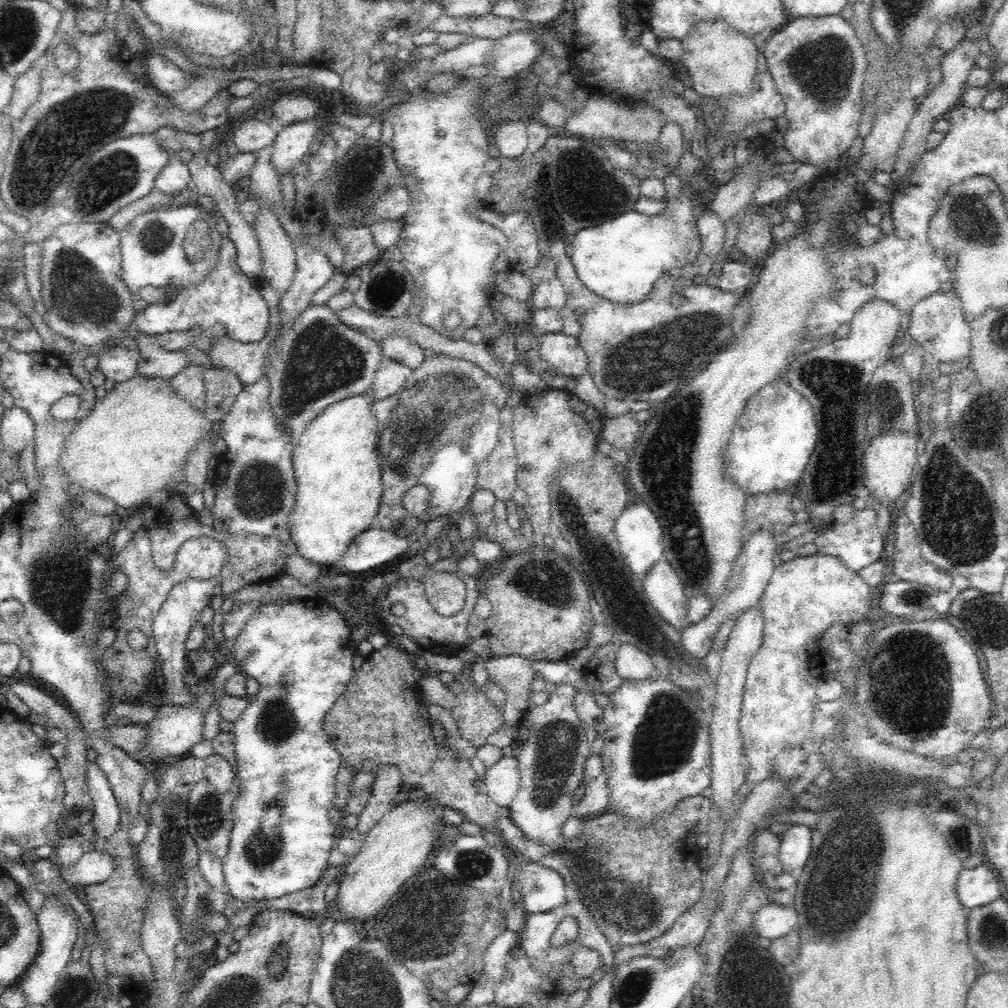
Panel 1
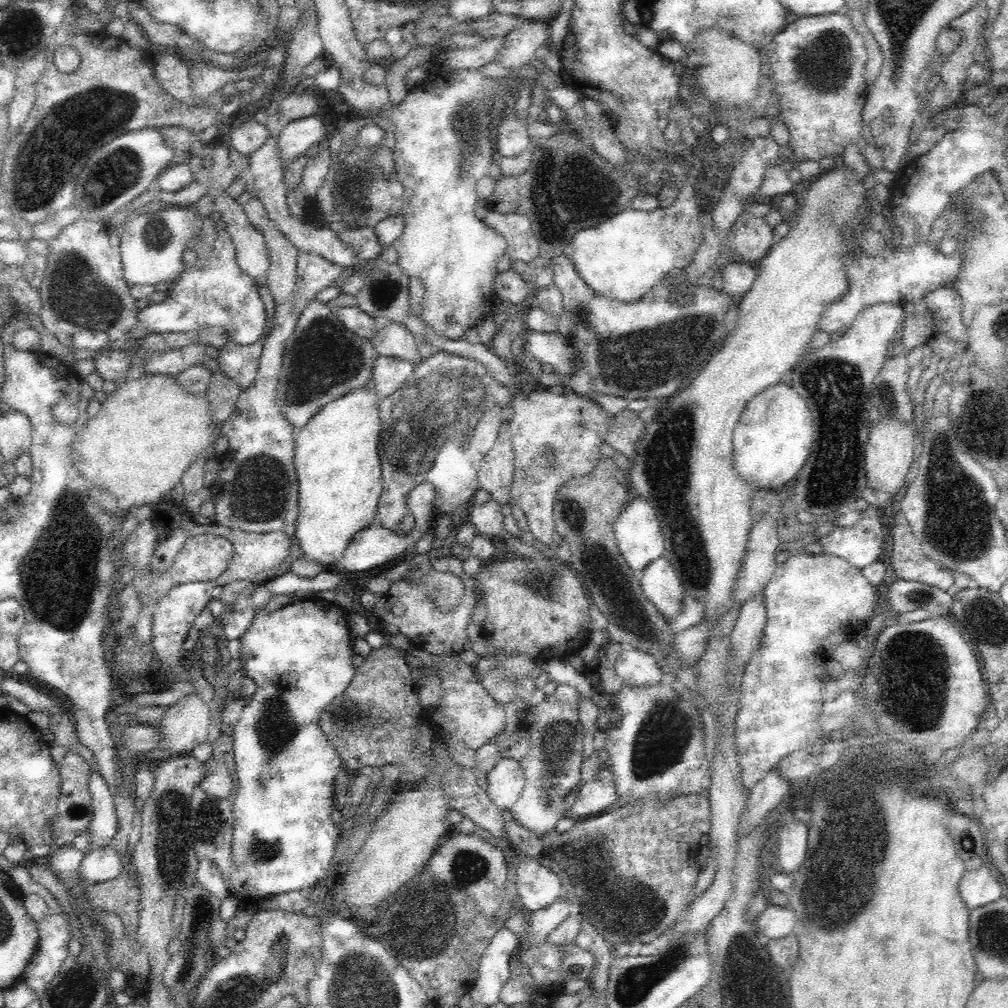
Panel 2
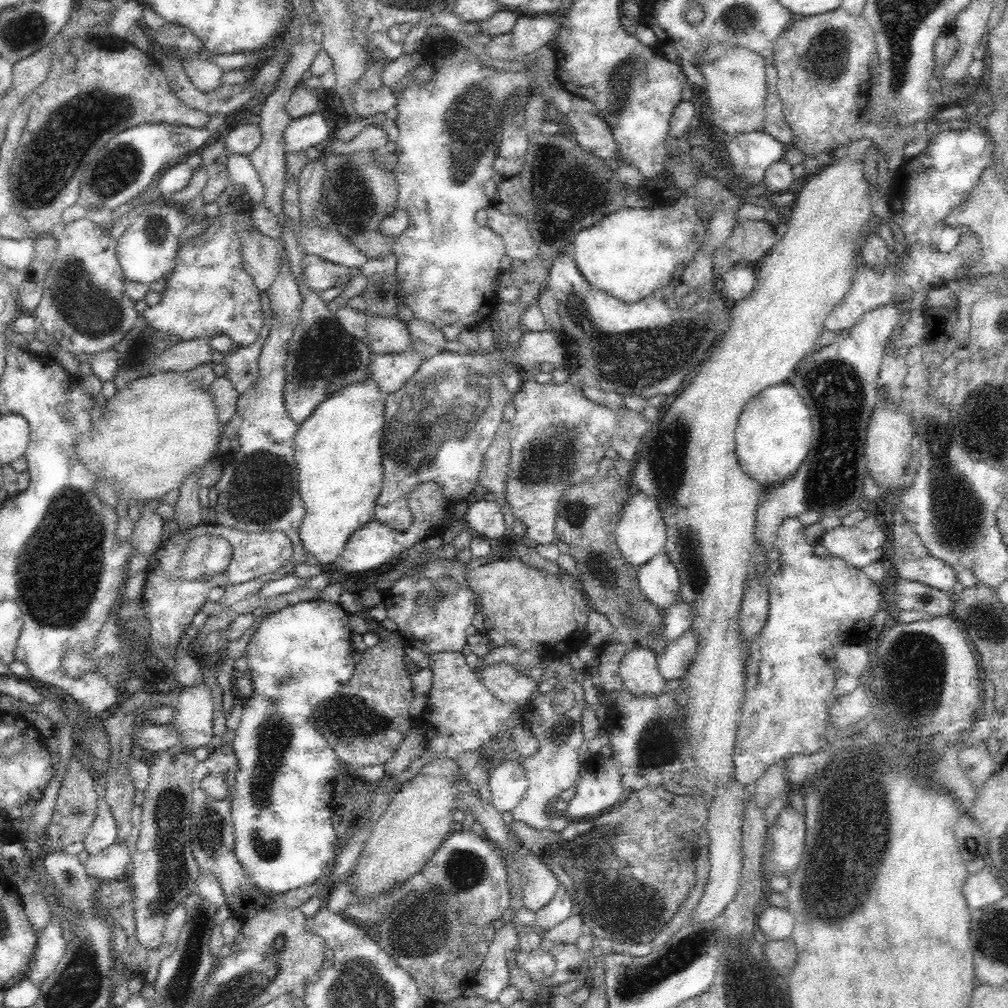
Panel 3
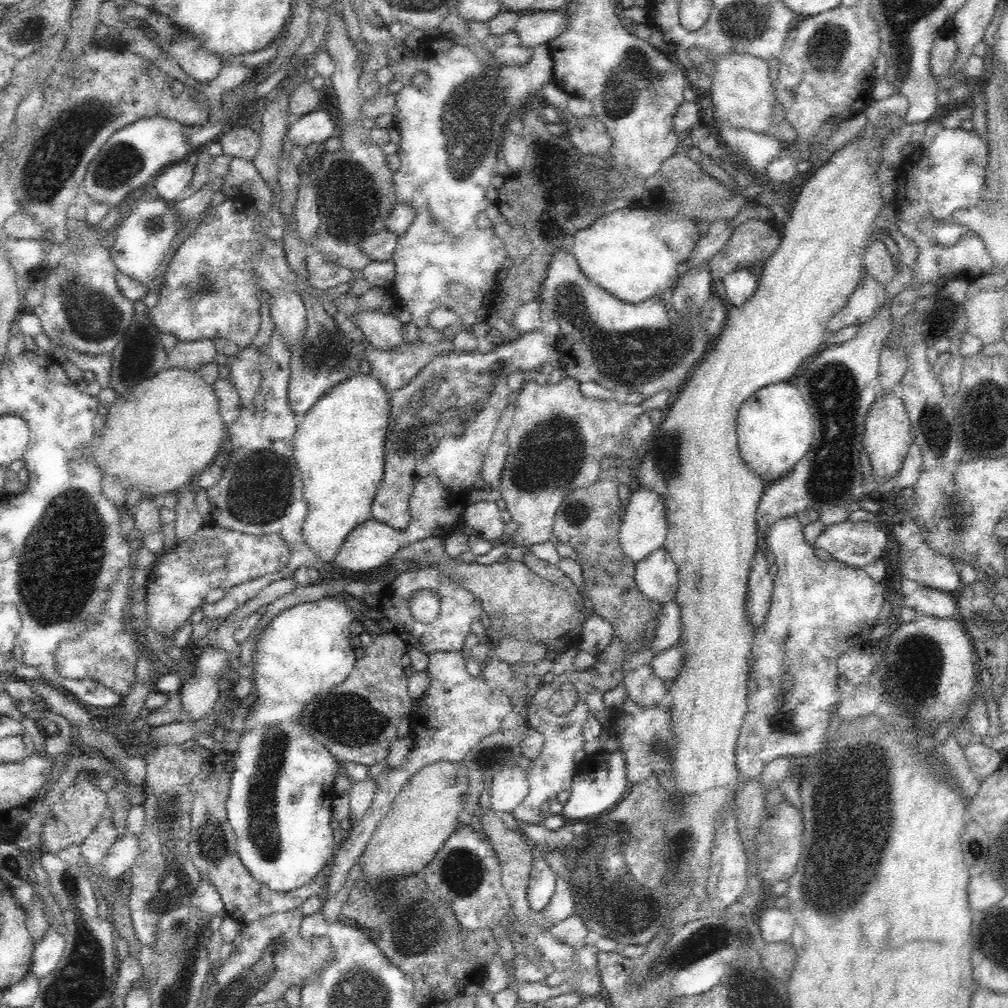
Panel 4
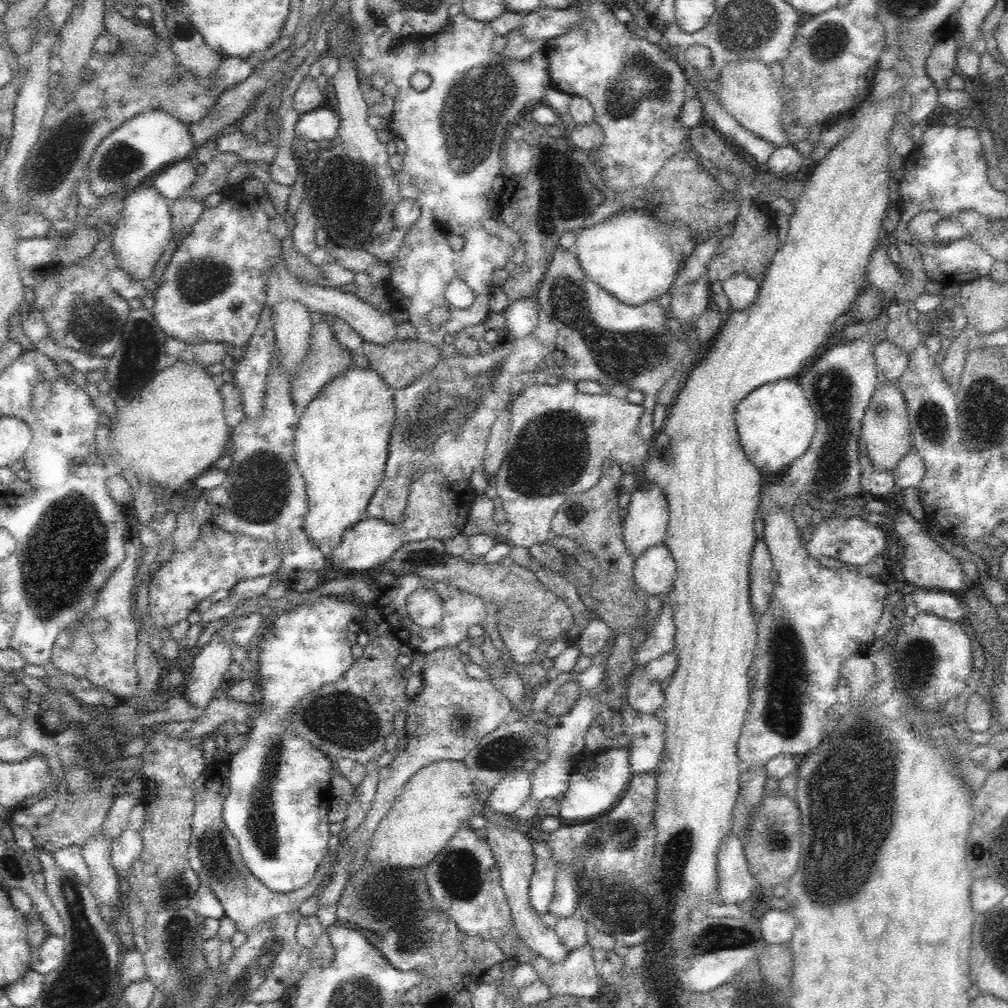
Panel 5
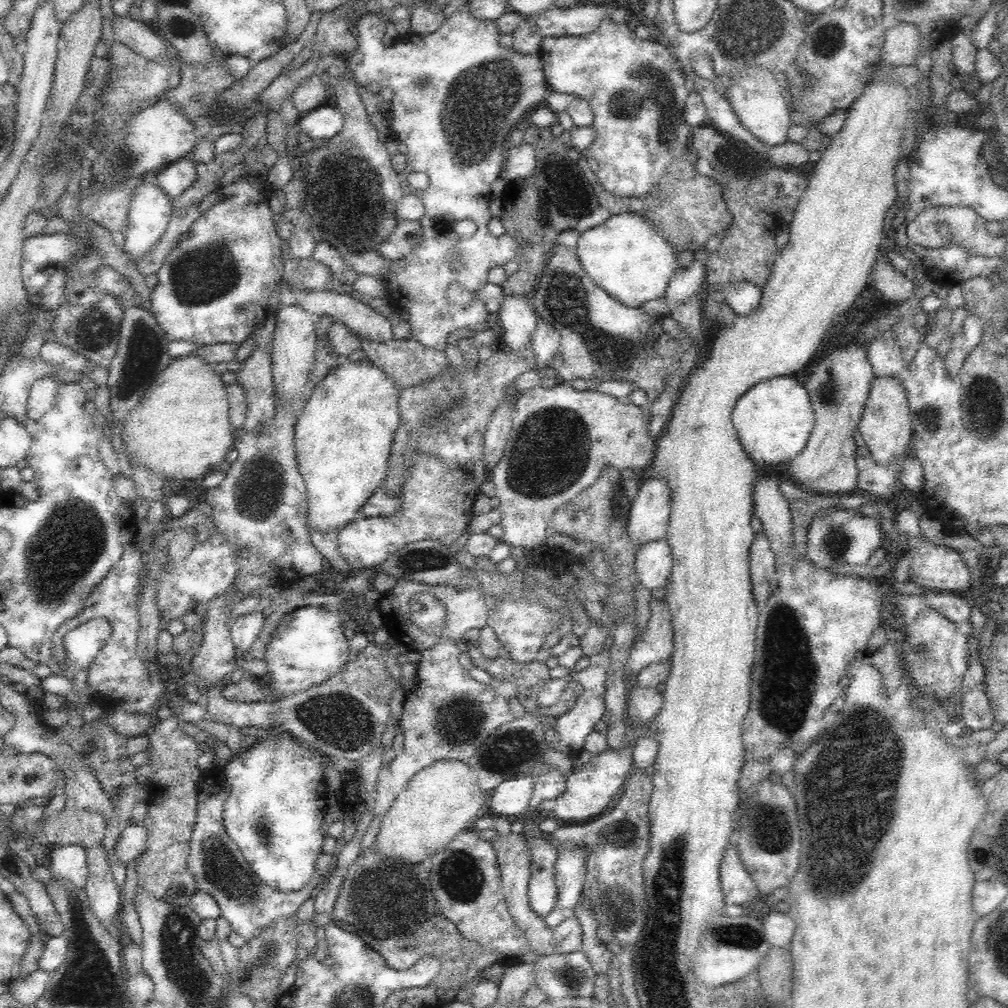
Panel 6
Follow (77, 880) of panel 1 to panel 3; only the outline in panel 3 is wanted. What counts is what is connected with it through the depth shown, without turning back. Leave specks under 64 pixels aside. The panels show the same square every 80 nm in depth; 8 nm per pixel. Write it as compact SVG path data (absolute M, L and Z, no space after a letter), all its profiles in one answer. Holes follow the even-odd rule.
M114 843L96 854L85 854L86 872L94 882L125 877L124 870L131 861L132 848L127 843Z

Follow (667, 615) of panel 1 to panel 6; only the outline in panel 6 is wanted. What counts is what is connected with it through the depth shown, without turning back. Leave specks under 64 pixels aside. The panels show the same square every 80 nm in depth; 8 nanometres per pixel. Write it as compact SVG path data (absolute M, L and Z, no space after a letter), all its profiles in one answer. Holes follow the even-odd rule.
M666 539L644 543L635 557L635 572L644 588L652 591L670 584L673 556Z

